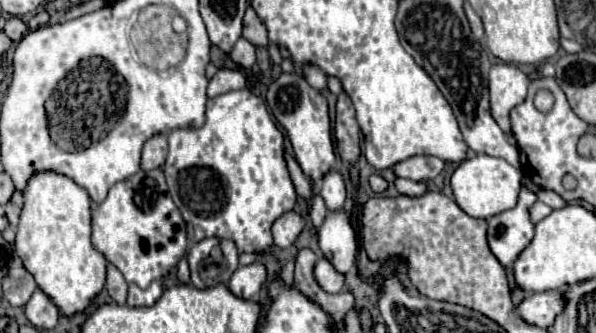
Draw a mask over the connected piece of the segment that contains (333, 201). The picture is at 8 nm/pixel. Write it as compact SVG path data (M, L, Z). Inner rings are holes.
M330 171L322 179L322 191L320 191L328 211L340 211L346 199L346 187L342 181L342 175L338 171Z

